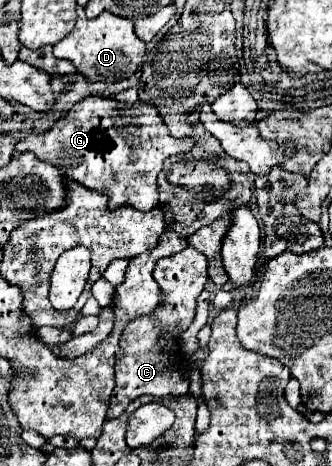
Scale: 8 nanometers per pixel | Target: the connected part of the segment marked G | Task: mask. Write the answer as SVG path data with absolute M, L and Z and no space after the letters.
M90 95L88 99L82 99L80 103L76 103L68 115L60 117L52 129L48 129L44 135L28 135L24 137L22 141L16 143L16 151L18 153L24 153L24 151L30 151L34 153L40 161L46 161L46 163L52 163L54 167L60 169L62 175L74 179L74 181L80 181L82 185L90 187L90 189L96 189L96 191L102 191L106 189L108 193L108 203L112 209L120 207L120 205L132 205L140 211L150 211L158 205L158 183L156 183L156 177L158 173L162 171L162 163L164 159L172 157L172 155L186 155L190 153L194 147L194 139L192 137L180 137L180 139L174 139L160 113L156 111L154 105L150 103L142 103L142 101L136 101L132 105L128 103L120 103L116 99L104 99L102 95Z

